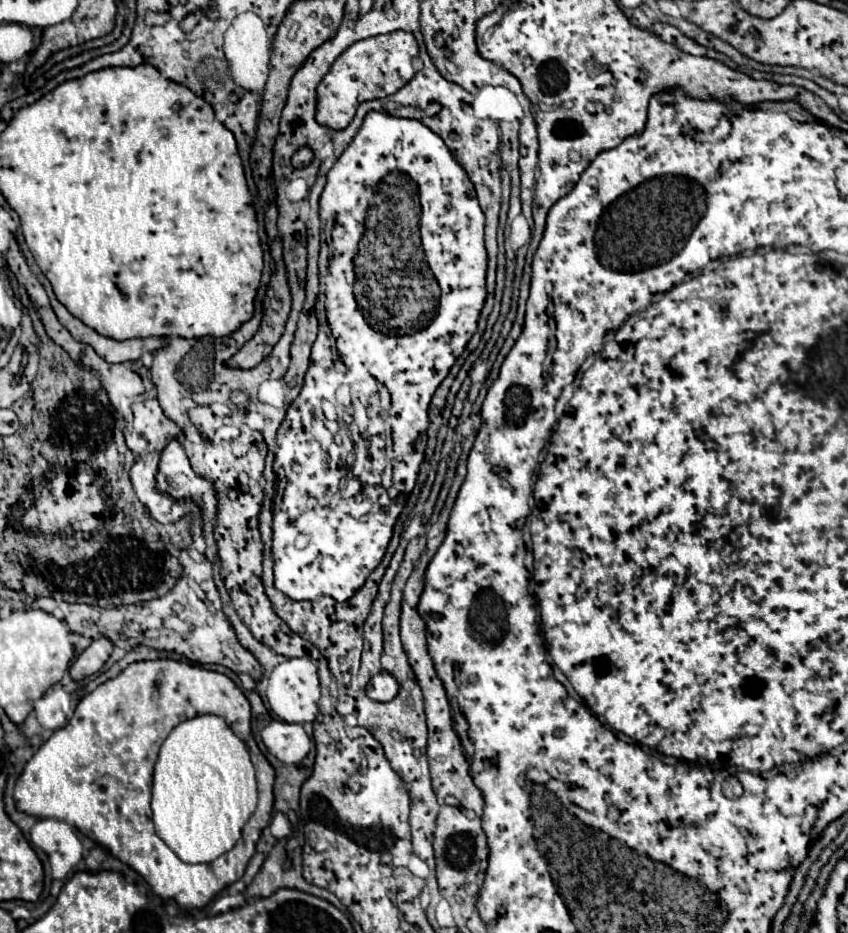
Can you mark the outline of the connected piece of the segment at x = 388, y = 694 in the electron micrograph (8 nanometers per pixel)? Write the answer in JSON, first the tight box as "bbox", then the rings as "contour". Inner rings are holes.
{"bbox":[365,671,399,701],"contour":[[[381,671],[379,675],[371,677],[365,691],[367,691],[367,697],[373,701],[391,701],[399,691],[399,683],[395,681],[393,675]]]}

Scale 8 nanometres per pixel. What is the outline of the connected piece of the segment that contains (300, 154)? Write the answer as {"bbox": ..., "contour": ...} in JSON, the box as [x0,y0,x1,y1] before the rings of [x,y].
{"bbox":[291,147,313,169],"contour":[[[301,147],[301,149],[293,155],[291,165],[293,165],[295,169],[299,169],[299,167],[307,167],[307,165],[311,163],[311,159],[313,159],[313,151],[311,151],[309,147]]]}

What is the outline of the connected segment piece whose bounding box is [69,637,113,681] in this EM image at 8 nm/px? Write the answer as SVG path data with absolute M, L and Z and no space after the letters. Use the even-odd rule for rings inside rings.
M101 637L97 641L93 641L71 665L71 677L73 681L81 681L93 673L97 673L109 659L113 651L113 643L107 637Z

